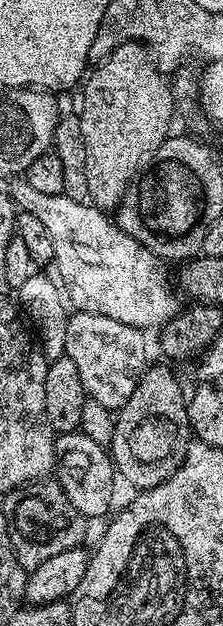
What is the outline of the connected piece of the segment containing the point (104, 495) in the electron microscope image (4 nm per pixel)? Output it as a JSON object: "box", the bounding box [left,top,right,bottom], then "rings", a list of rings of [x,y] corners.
{"box":[55,431,118,518],"rings":[[[82,431],[62,432],[56,436],[55,479],[62,486],[66,498],[74,502],[74,506],[82,515],[89,518],[109,515],[108,507],[112,504],[112,491],[118,485],[118,473],[109,449],[103,444],[94,442]]]}

